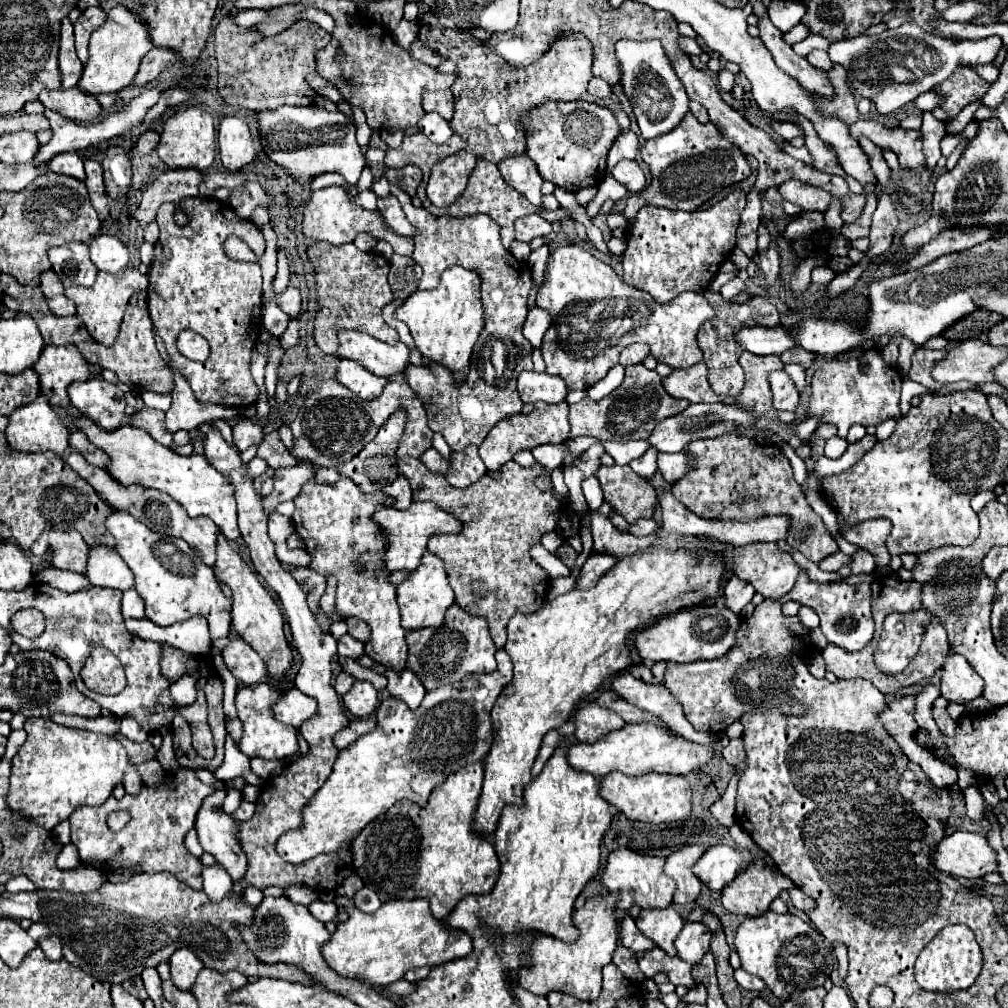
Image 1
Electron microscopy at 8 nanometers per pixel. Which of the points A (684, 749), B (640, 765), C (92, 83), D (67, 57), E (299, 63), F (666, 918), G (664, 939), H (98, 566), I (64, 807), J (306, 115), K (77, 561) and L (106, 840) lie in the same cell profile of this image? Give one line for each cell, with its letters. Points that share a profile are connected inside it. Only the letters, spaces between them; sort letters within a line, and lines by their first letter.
A B
C
D
E
F G
H
I
J
K
L

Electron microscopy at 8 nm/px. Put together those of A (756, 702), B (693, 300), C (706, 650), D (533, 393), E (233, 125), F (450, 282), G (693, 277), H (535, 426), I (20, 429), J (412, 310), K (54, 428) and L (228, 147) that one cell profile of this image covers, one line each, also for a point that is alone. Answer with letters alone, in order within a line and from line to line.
A
B
C
D
E L
F J
G
H
I K

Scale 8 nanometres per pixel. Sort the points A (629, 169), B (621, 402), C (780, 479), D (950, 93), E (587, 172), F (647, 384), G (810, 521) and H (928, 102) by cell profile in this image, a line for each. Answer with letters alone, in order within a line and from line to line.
A
B F
C G
D
E
H

